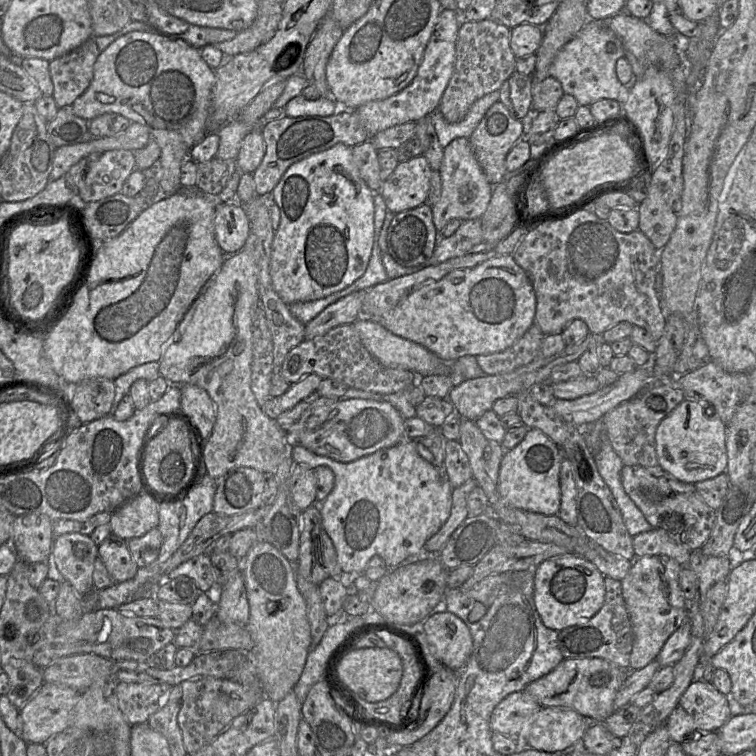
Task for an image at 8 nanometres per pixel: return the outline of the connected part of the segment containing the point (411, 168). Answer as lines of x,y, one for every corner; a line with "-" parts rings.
424,155
397,165
378,192
387,210
398,214
426,203
432,169

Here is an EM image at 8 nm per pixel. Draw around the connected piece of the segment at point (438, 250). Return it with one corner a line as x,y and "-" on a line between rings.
481,219
462,221
456,232
435,246
425,266
433,266
460,257
475,245
483,242

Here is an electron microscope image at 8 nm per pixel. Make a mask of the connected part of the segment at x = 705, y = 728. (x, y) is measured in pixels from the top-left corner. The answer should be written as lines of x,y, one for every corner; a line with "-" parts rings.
692,681
681,696
676,708
666,721
672,742
682,743
694,734
718,731
734,715
734,705
729,696
719,692
714,685
704,681

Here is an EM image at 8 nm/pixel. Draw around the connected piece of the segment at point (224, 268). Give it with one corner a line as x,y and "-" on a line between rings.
240,250
238,253
233,255
226,255
226,259
222,264
220,270
216,275
213,275
209,281
203,287
203,293
198,297
198,299
193,304
193,315
187,325
184,333
179,342
168,341
162,353
161,359
159,361
159,372
162,377
164,377
169,383
176,385
192,384
203,388
210,396
214,405
216,407
216,423
210,438
206,439
206,446
204,451
204,459
206,465
207,474
213,478
217,479
228,473
230,470
239,467
249,467
254,468
267,476
273,475
279,464
287,457
291,456
291,448
289,447
284,439
281,427
278,425
275,419
268,417
259,404
251,389
251,361
252,361
252,322
253,322
253,312
255,308
260,305
260,298
258,294
258,280
257,280
257,267
255,265
254,259
252,257
251,250

